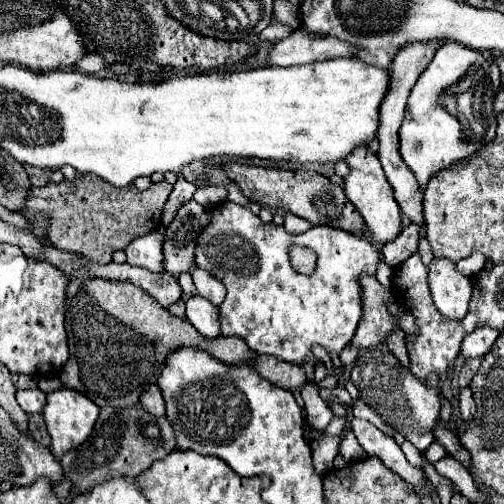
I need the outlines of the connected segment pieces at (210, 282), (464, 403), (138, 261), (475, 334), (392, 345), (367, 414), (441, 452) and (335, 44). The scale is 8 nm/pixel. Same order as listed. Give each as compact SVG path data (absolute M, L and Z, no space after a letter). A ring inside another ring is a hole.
M193 268L191 276L193 276L193 284L195 284L199 296L207 298L215 306L223 302L225 288L223 288L223 284L215 276L211 276L207 270L201 270L201 268Z
M459 388L459 412L461 412L463 420L471 420L473 412L475 412L475 402L473 402L469 388Z
M163 230L133 240L127 248L127 264L147 268L151 272L165 272L163 268Z
M483 326L483 328L473 330L473 332L463 340L463 344L461 344L461 354L463 354L463 358L465 358L465 360L471 360L471 358L485 356L485 354L493 348L493 344L495 344L495 340L497 340L499 334L501 334L501 332L495 330L495 328L491 328L491 326Z
M393 332L387 340L387 346L397 356L397 360L405 368L409 368L409 354L407 354L407 348L405 348L405 332Z
M357 400L355 404L353 404L353 416L355 418L363 418L363 420L367 420L367 422L371 422L371 424L375 424L379 430L383 430L385 434L389 434L389 436L393 436L393 428L391 426L387 426L385 422L381 422L381 418L367 406L367 404L363 404L361 400Z
M433 442L427 450L425 450L425 458L429 460L429 462L437 462L437 460L441 460L443 456L447 456L447 452L445 452L445 448L439 444L439 442Z
M295 30L291 36L279 40L267 56L269 66L297 66L317 60L353 56L357 50L351 44L331 36L311 36L305 30Z

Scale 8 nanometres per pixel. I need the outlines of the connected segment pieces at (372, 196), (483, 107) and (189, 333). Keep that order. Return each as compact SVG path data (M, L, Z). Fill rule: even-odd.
M359 146L345 158L345 164L349 166L349 174L345 176L345 182L343 182L343 190L345 190L347 198L353 202L357 212L363 216L363 220L371 232L371 238L381 244L389 242L403 230L403 222L401 222L399 204L393 198L391 184L387 182L377 156L367 146Z
M447 42L435 52L433 60L411 88L405 120L399 130L399 152L403 160L409 162L409 170L413 170L421 190L425 190L427 182L441 170L451 168L461 158L473 156L495 138L491 82L487 82L483 88L477 88L475 64L489 62L477 50ZM473 134L479 136L477 142L473 140Z
M71 276L65 328L69 336L69 360L61 370L61 382L71 390L83 392L99 408L127 408L137 404L143 388L147 388L147 384L157 384L161 368L165 368L165 358L181 346L201 348L231 366L249 364L271 384L289 392L301 390L307 382L307 374L299 364L283 362L267 354L255 354L247 348L243 338L205 338L185 318L169 314L155 298L127 282L111 282L103 278L83 280L81 276Z

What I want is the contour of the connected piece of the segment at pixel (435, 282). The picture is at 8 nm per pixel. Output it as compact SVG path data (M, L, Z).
M441 258L429 266L429 288L437 310L449 320L463 320L471 302L471 280L455 270L455 264Z

